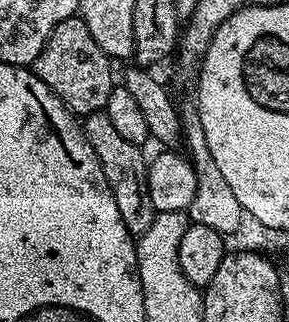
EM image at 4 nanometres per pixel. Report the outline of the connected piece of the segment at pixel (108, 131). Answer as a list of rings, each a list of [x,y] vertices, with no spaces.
[[[87,113],[83,117],[83,128],[87,143],[95,151],[99,163],[103,167],[103,175],[115,195],[115,204],[119,207],[119,215],[123,215],[123,223],[127,231],[134,235],[140,235],[151,227],[155,216],[155,210],[149,192],[147,191],[147,157],[141,154],[142,150],[135,143],[127,143],[119,130],[111,123],[106,113]]]

